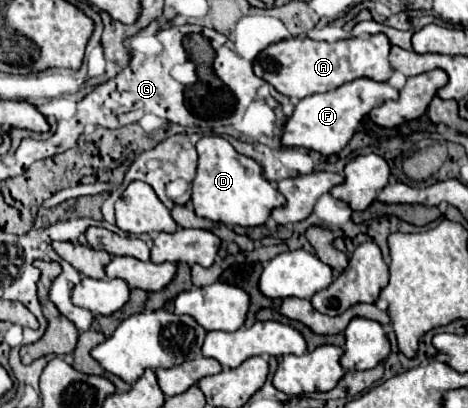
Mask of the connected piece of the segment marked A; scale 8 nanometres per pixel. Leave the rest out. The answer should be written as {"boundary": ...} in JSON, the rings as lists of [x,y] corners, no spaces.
{"boundary":[[[383,33],[371,35],[367,39],[353,37],[353,39],[333,41],[333,43],[315,41],[309,37],[291,37],[265,47],[257,55],[253,63],[253,71],[257,77],[273,85],[279,93],[291,99],[303,99],[307,95],[337,89],[339,85],[359,77],[369,77],[373,81],[387,81],[393,71],[387,59],[389,49],[391,49],[389,39]]]}

